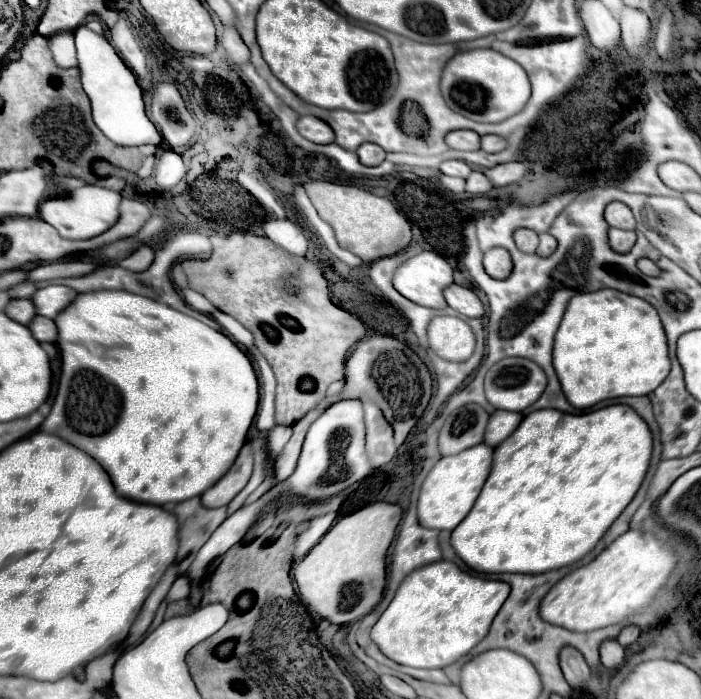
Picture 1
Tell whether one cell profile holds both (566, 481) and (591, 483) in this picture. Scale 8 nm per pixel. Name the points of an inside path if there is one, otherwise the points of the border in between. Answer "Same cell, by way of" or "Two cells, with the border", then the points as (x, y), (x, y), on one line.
Same cell, by way of (580, 471)

